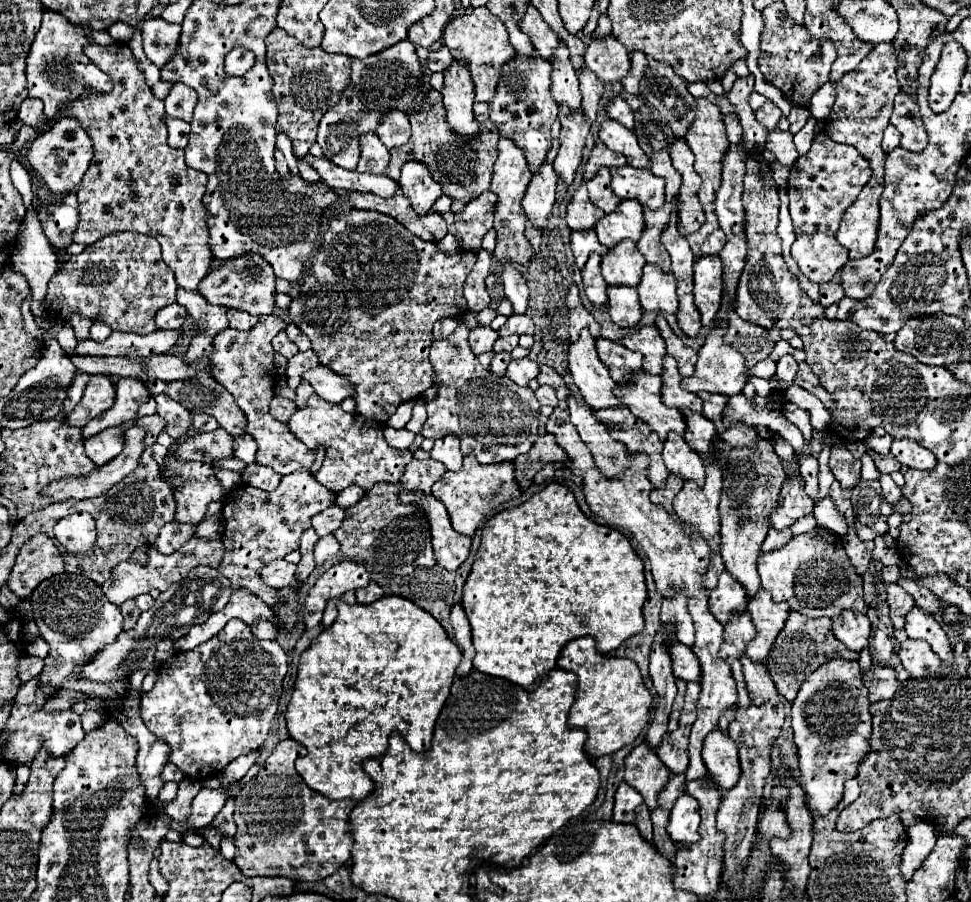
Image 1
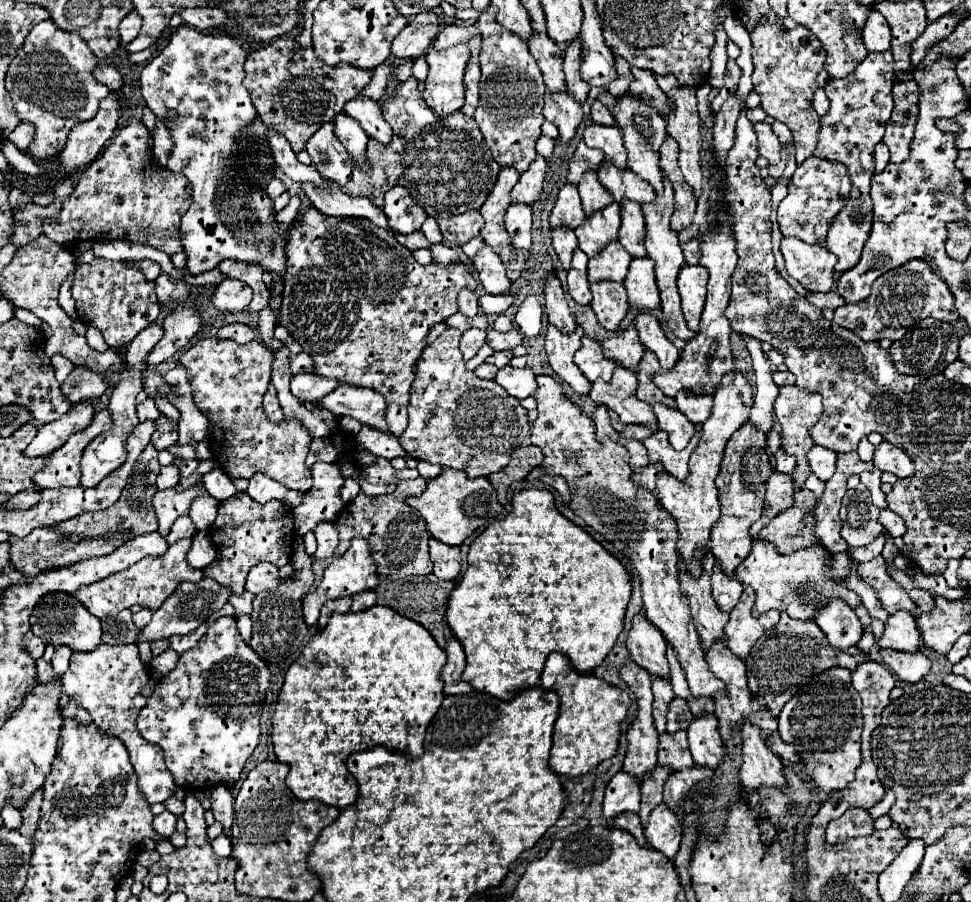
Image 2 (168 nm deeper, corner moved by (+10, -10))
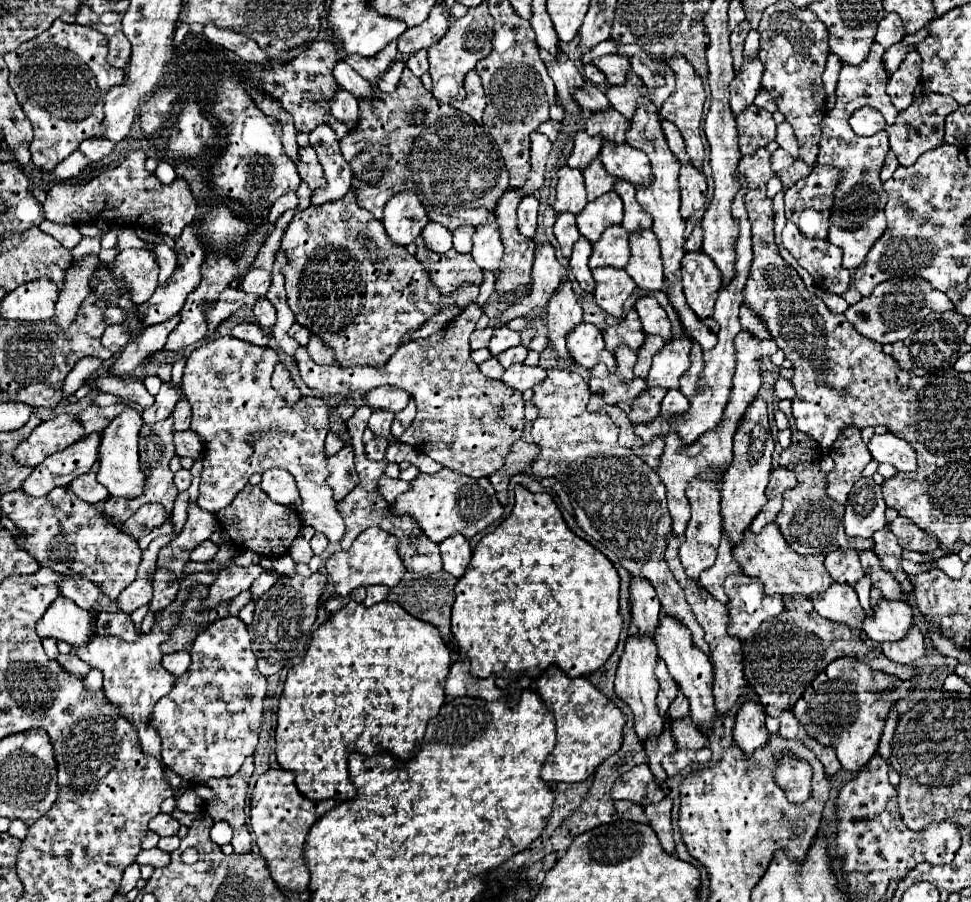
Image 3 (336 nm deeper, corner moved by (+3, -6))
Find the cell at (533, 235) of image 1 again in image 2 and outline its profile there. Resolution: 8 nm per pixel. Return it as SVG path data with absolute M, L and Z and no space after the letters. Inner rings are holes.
M524 203L510 205L508 211L506 211L506 229L508 229L512 243L516 247L530 249L532 247L532 237L530 237L532 211L530 211L530 207L524 205Z

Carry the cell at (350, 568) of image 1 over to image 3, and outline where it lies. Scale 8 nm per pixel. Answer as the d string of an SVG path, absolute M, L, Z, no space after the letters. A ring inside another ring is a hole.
M369 527L367 531L359 533L359 537L355 539L355 543L347 549L347 551L339 551L333 553L327 563L327 575L333 581L335 593L339 597L345 597L347 593L351 593L357 587L369 587L369 585L387 585L387 587L395 587L403 573L403 561L397 555L397 543L395 537L389 535L387 531L379 529L379 527Z

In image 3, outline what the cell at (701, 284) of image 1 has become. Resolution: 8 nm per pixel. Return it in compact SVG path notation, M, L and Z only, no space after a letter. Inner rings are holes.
M685 253L681 261L681 273L683 293L689 307L703 323L707 323L713 333L717 333L719 325L711 319L711 311L717 299L717 291L721 287L721 275L715 263L711 263L711 257L703 253Z

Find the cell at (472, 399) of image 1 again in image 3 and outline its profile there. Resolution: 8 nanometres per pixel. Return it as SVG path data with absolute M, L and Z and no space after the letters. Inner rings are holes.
M469 303L467 309L447 323L441 331L427 339L415 339L397 349L389 359L387 367L349 367L339 369L337 365L317 365L299 347L295 353L301 379L309 389L317 389L325 395L359 397L379 385L395 385L405 389L417 403L417 417L411 427L399 437L401 443L413 445L415 449L429 455L433 461L447 469L469 477L489 477L493 471L503 467L513 443L523 437L525 413L521 391L507 387L503 381L485 377L469 357L469 335L475 329L475 321L483 315L477 303Z

